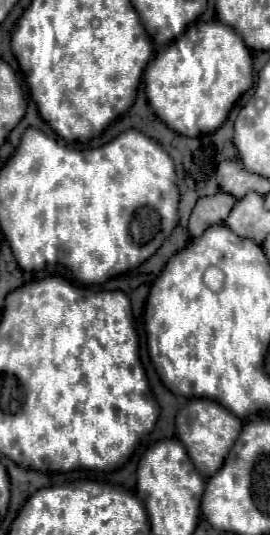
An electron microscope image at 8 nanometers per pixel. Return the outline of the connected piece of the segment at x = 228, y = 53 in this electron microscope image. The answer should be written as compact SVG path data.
M195 22L187 28L183 36L173 40L165 50L161 50L145 70L145 92L153 112L167 122L171 130L183 136L199 136L215 132L227 118L233 104L247 92L253 84L253 64L251 54L243 38L221 22Z

